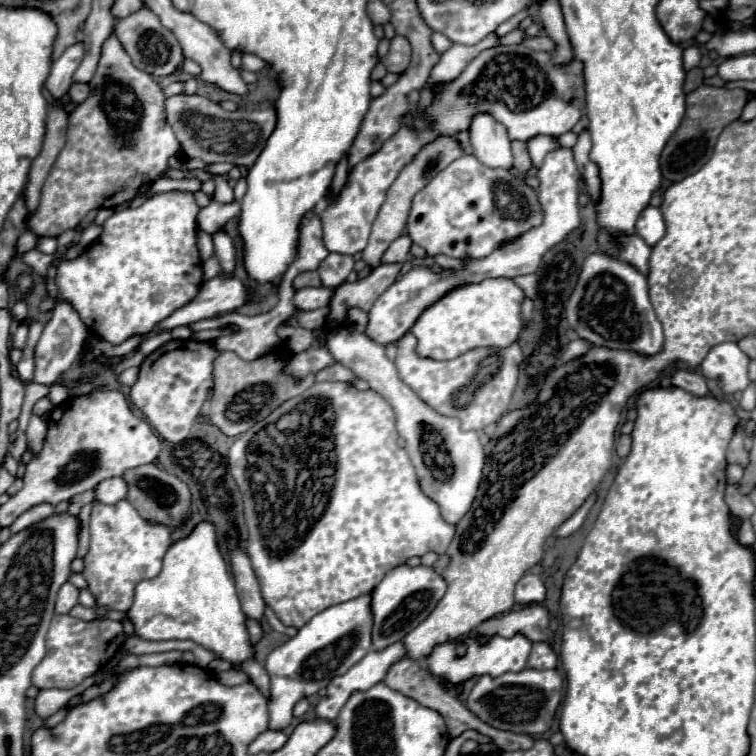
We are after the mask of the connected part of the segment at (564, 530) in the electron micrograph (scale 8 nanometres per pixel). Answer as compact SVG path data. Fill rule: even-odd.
M583 505L571 519L567 519L559 529L557 529L557 537L567 537L567 535L571 535L573 531L577 531L579 527L581 527L581 523L583 523L583 519L585 519L585 515L587 515L587 505Z

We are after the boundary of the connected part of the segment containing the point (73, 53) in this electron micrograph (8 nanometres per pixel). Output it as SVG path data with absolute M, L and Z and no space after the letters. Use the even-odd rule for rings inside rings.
M75 43L57 61L51 63L51 71L49 71L49 77L45 81L45 87L53 95L53 105L71 87L73 73L79 67L81 57L83 57L83 43Z

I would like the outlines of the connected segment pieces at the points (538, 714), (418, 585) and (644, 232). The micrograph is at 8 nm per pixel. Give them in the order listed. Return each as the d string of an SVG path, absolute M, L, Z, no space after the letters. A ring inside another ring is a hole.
M523 669L519 673L503 673L501 677L495 679L485 675L479 677L475 687L471 689L467 697L467 707L491 727L539 737L549 731L555 719L557 707L561 703L561 687L563 687L563 677L557 669L547 669L547 671Z
M399 565L391 569L391 573L385 575L381 585L373 589L373 615L375 615L375 625L373 625L373 647L383 649L395 641L401 641L415 625L423 623L431 609L443 599L447 591L447 581L443 581L443 575L437 573L433 567L417 565Z
M647 207L641 217L637 219L637 235L649 245L649 247L655 247L663 235L665 235L665 221L663 221L663 215L657 207Z

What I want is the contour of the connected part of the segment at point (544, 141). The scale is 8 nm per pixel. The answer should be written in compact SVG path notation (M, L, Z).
M537 135L531 141L527 141L527 149L535 167L543 165L543 157L551 153L551 149L559 149L559 147L561 143L555 137L545 137L545 135Z

